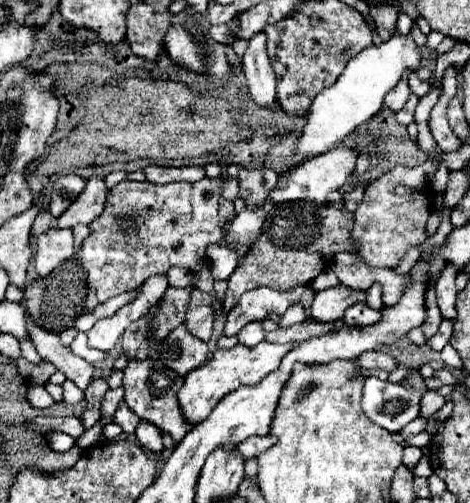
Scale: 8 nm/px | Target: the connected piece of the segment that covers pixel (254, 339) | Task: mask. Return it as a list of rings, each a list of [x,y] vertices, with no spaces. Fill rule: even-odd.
[[[253,322],[253,324],[247,324],[237,334],[237,338],[239,338],[239,344],[243,344],[247,348],[253,348],[253,346],[257,346],[265,338],[265,330],[261,328],[261,322]]]

